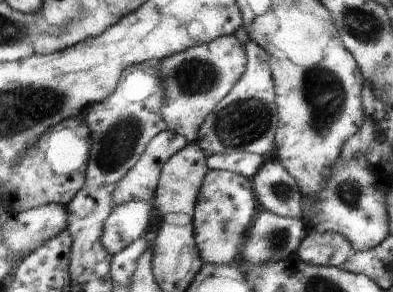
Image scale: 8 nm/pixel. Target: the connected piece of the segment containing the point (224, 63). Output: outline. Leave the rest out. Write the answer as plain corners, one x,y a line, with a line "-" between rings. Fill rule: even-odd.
223,36
209,43
198,43
162,59
159,64
159,72
163,74
166,89
162,112
164,120
167,121
168,129
180,133
188,143
194,143
207,116
242,79
247,68
246,43
238,36

